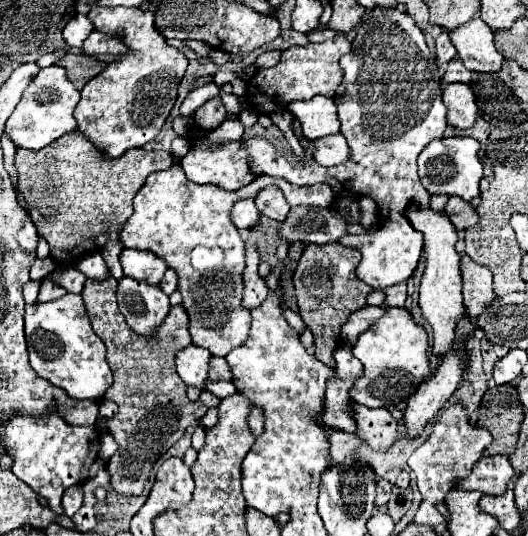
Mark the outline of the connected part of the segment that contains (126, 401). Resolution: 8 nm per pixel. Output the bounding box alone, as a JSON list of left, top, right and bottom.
[81,276,221,496]

